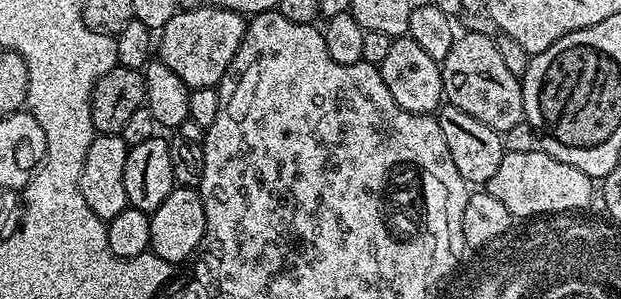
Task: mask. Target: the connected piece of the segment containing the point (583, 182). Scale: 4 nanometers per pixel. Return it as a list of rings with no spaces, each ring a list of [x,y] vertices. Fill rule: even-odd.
[[[540,148],[531,151],[515,151],[503,155],[499,171],[491,175],[487,191],[507,207],[518,219],[543,212],[569,213],[572,209],[585,209],[593,197],[594,178],[583,171],[555,159]]]

